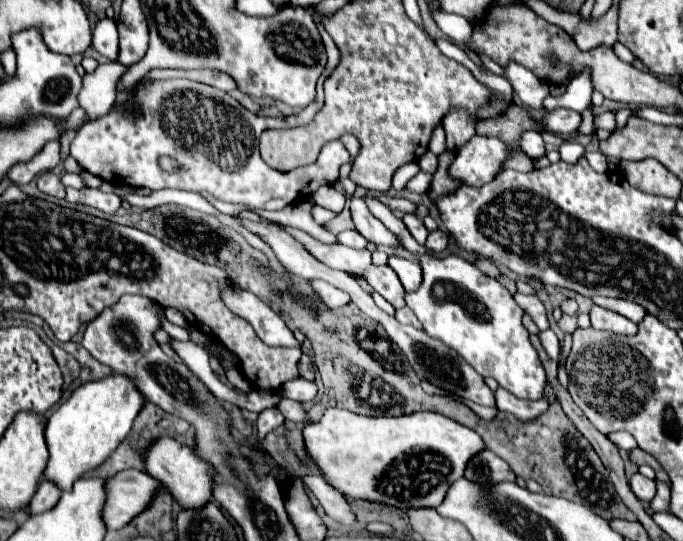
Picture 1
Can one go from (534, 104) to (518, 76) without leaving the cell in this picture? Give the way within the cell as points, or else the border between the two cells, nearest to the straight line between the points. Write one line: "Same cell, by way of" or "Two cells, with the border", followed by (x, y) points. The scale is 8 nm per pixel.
Same cell, by way of (525, 89)

